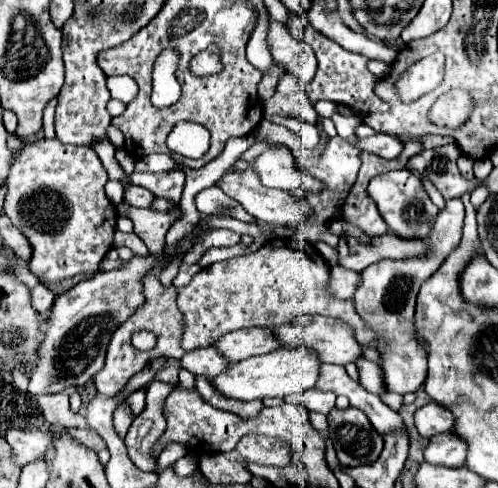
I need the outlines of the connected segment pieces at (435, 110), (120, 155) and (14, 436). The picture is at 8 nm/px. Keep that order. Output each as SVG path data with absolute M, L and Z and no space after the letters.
M450 91L450 93L444 93L442 97L436 99L428 117L438 127L458 129L458 127L462 127L466 117L470 117L472 105L474 105L474 101L472 101L470 93Z
M116 150L115 157L119 165L122 167L122 169L124 169L124 172L127 175L134 172L135 158L130 155L126 150Z
M8 429L6 431L6 441L12 445L18 463L26 465L42 455L48 455L48 451L52 449L52 433L44 433L44 431L22 431L22 429Z

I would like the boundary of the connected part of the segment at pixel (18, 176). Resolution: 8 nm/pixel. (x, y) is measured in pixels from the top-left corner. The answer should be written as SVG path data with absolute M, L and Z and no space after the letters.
M40 139L36 143L28 143L24 151L14 157L6 179L8 193L4 201L4 213L8 215L12 225L20 229L30 241L32 257L28 261L28 269L38 277L42 285L54 285L80 273L98 271L100 261L112 249L118 213L110 199L104 195L106 181L106 169L102 167L92 147L64 145L58 139Z

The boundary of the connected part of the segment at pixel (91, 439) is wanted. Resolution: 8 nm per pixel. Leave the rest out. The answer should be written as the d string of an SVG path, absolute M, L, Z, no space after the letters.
M68 429L68 431L70 431L70 435L72 435L74 439L82 441L88 449L92 449L92 451L100 457L100 463L102 463L102 465L108 463L110 453L108 453L106 443L102 441L102 437L98 437L98 433L94 433L94 431L90 431L90 429Z

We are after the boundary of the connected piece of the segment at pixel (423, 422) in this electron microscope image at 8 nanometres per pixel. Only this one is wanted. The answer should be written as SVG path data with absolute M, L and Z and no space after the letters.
M432 401L432 403L420 407L414 413L414 423L416 423L418 433L422 437L430 439L434 435L440 435L440 433L450 431L450 425L454 421L452 421L450 413L446 413L446 409L442 409L442 405L434 405L434 401Z

